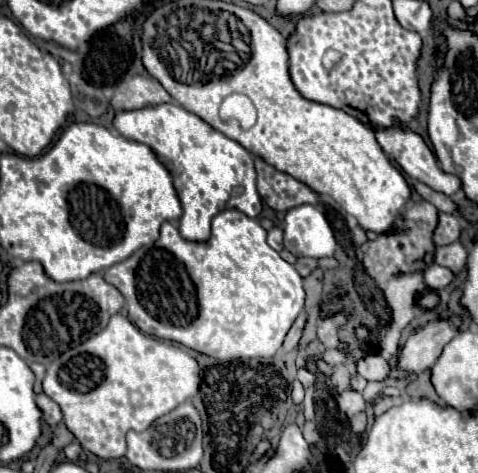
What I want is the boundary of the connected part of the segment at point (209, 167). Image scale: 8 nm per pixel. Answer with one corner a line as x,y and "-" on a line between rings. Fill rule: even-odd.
161,103
133,111
119,111
115,113
113,127
123,137
149,145
169,167
183,205
179,233
185,239
207,241
211,219
223,209
239,209
247,217
257,217
261,213
261,197
255,185
251,153
237,141
211,129
197,115
175,103

